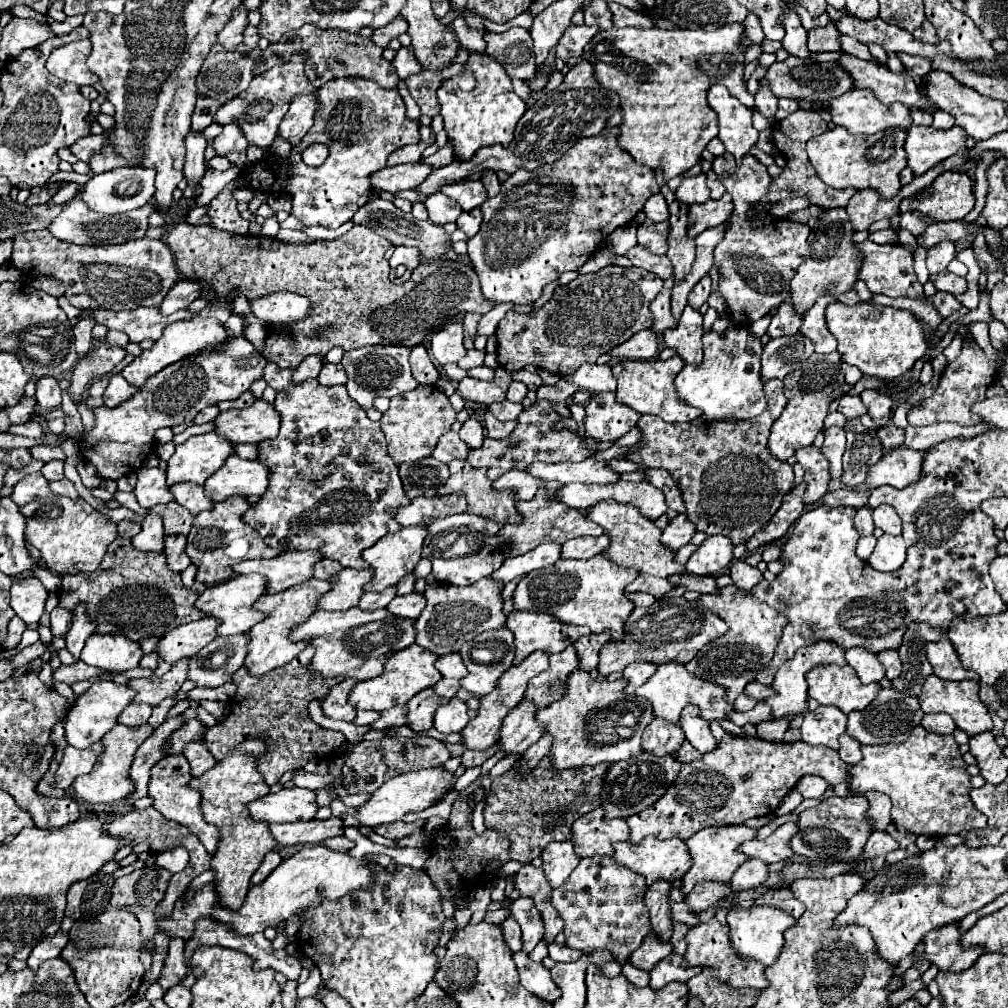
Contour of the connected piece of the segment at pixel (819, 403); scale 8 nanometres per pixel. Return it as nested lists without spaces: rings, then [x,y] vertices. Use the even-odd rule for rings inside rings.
[[[834,351],[830,355],[818,355],[814,353],[802,369],[790,373],[784,377],[784,395],[788,399],[782,415],[774,421],[770,439],[768,439],[768,449],[778,461],[786,461],[790,455],[794,455],[798,449],[812,445],[814,437],[818,431],[824,427],[824,419],[828,415],[828,405],[830,401],[846,393],[850,385],[844,381],[844,373],[840,369],[840,355]]]

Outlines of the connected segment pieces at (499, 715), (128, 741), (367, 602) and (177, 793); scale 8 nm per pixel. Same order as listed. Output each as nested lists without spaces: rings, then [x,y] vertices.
[[[534,651],[528,659],[524,659],[520,665],[512,665],[506,673],[502,673],[502,679],[498,679],[498,687],[480,699],[480,709],[478,709],[478,715],[468,723],[468,727],[464,727],[464,731],[460,731],[462,735],[462,745],[466,749],[474,749],[474,751],[484,751],[484,749],[490,749],[496,741],[498,741],[498,731],[500,731],[500,725],[502,725],[502,719],[522,701],[524,697],[524,691],[526,691],[526,685],[528,681],[542,673],[544,669],[548,669],[548,655],[542,653],[542,651]]]
[[[120,723],[114,729],[110,729],[108,735],[104,735],[104,739],[102,739],[102,755],[98,755],[94,769],[88,775],[80,775],[78,779],[74,779],[70,793],[88,803],[112,803],[112,801],[118,801],[118,799],[130,795],[130,791],[134,791],[134,783],[128,773],[130,773],[130,765],[134,761],[134,753],[152,731],[154,729],[150,725],[126,727]]]
[[[388,587],[388,589],[384,589],[384,591],[380,591],[380,593],[364,593],[356,607],[362,609],[362,611],[382,609],[382,607],[386,607],[386,605],[394,599],[394,595],[396,595],[396,589],[394,589],[394,587]]]
[[[166,755],[164,759],[160,759],[154,767],[152,767],[152,775],[150,775],[150,787],[148,787],[148,797],[154,799],[154,807],[172,821],[178,821],[180,825],[188,827],[198,839],[200,843],[206,847],[206,851],[212,855],[216,851],[218,845],[218,829],[214,825],[208,825],[202,817],[200,811],[200,793],[196,789],[188,787],[190,781],[190,765],[186,761],[184,755]]]

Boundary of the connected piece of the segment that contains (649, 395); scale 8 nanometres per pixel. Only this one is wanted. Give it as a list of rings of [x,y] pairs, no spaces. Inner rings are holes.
[[[676,355],[668,361],[662,359],[650,359],[650,361],[620,361],[616,365],[612,365],[612,375],[618,381],[618,389],[616,389],[616,397],[618,403],[624,403],[628,407],[632,407],[638,413],[650,413],[656,415],[668,423],[684,423],[684,421],[692,421],[696,417],[700,417],[700,411],[682,403],[680,397],[676,395],[674,389],[674,377],[680,373],[680,369],[684,367],[684,361]]]

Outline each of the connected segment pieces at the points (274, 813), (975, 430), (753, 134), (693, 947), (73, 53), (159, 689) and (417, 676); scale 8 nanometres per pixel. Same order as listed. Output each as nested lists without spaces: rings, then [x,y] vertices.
[[[284,787],[278,793],[268,793],[262,799],[254,799],[246,805],[254,821],[266,823],[292,823],[292,821],[310,821],[316,815],[314,791]]]
[[[932,423],[932,425],[926,425],[926,427],[908,425],[904,429],[906,431],[904,447],[924,451],[924,449],[928,449],[928,447],[940,443],[940,441],[946,441],[946,439],[980,435],[980,433],[984,433],[990,427],[992,425],[986,425],[986,423],[978,423],[974,427],[962,427],[962,425],[954,425],[954,423]]]
[[[722,85],[710,87],[708,103],[718,115],[718,139],[724,143],[726,151],[740,161],[758,141],[758,131],[752,125],[752,111],[734,99]]]
[[[716,919],[708,921],[708,923],[700,923],[698,927],[692,927],[686,935],[686,943],[688,949],[684,953],[684,967],[708,967],[712,969],[714,975],[718,975],[718,979],[722,979],[724,983],[730,983],[730,987],[734,989],[744,989],[744,987],[754,987],[754,989],[764,989],[766,987],[766,975],[764,975],[764,965],[752,959],[740,959],[730,945],[728,939],[728,927],[720,925]]]
[[[74,41],[70,45],[58,47],[50,53],[46,69],[60,77],[62,81],[70,81],[74,85],[94,85],[98,77],[86,67],[86,57],[90,55],[90,41]]]
[[[180,659],[162,677],[152,675],[148,679],[130,679],[128,685],[136,691],[134,701],[158,705],[162,699],[174,697],[178,693],[180,685],[186,681],[186,671],[188,671],[188,659]]]
[[[410,645],[398,653],[392,653],[386,661],[382,675],[354,685],[354,689],[350,691],[350,703],[354,703],[356,709],[366,709],[366,711],[368,709],[384,711],[394,705],[404,705],[412,695],[416,695],[418,691],[422,691],[426,687],[432,687],[442,677],[440,671],[434,667],[436,659],[438,657],[434,653],[426,651],[420,645]]]

